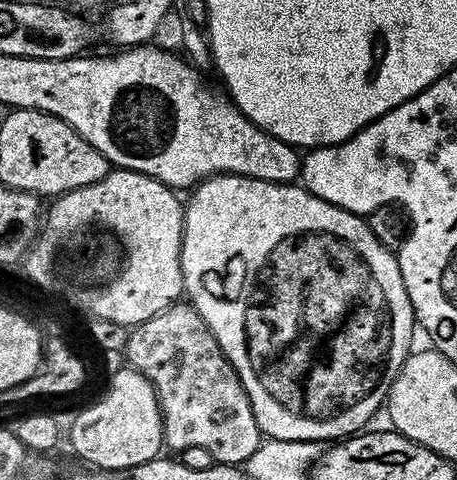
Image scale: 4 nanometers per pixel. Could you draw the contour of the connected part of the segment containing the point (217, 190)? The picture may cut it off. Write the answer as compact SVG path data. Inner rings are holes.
M218 174L205 178L191 191L192 199L186 202L184 211L184 243L180 245L180 267L184 277L184 294L187 301L200 313L202 320L210 328L210 332L218 340L222 352L230 360L236 370L240 382L246 388L248 399L254 412L254 420L258 424L261 435L274 441L302 441L328 444L333 440L343 440L357 432L377 413L368 402L368 406L356 406L352 414L340 414L340 418L332 418L332 422L304 422L304 418L292 418L288 410L280 410L264 390L260 390L260 382L252 378L252 370L248 370L248 358L244 358L244 330L240 330L240 302L236 302L236 294L240 294L240 286L244 286L244 278L248 278L248 270L256 270L260 266L260 258L276 246L276 238L284 238L284 234L292 234L292 230L332 230L332 234L344 234L344 238L352 238L356 242L356 250L368 258L368 266L376 270L376 278L384 282L384 290L388 290L388 302L392 302L392 314L396 314L396 350L392 354L409 354L413 349L412 333L417 333L416 313L410 304L410 296L406 292L406 284L402 280L399 257L389 247L381 244L378 236L370 232L367 221L359 218L352 210L343 210L341 206L330 204L318 196L314 196L300 184L267 182L250 179L234 174Z

